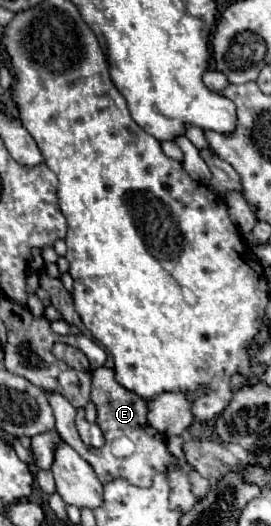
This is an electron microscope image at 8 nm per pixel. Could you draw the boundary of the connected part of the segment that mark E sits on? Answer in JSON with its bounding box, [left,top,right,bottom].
[48,368,176,488]

